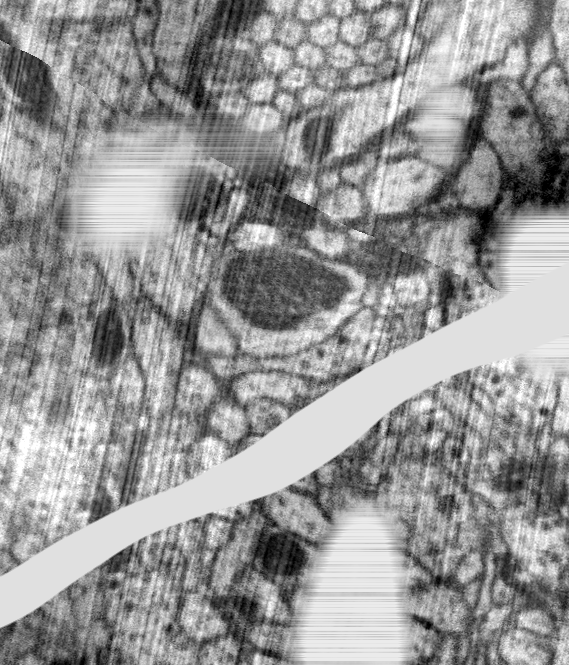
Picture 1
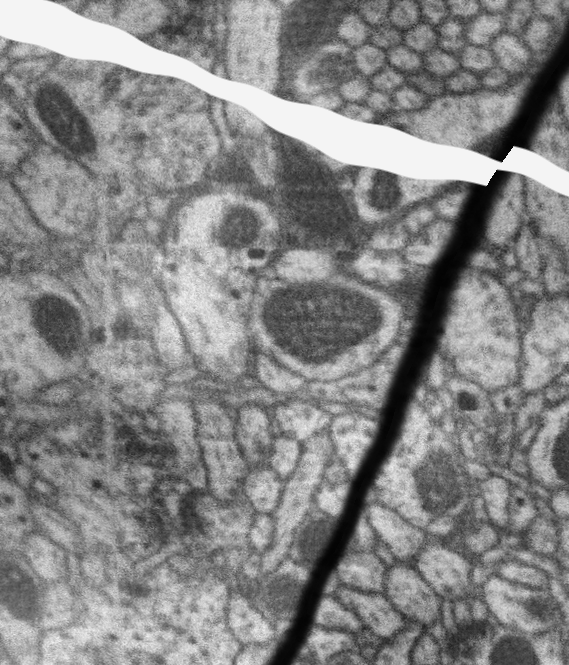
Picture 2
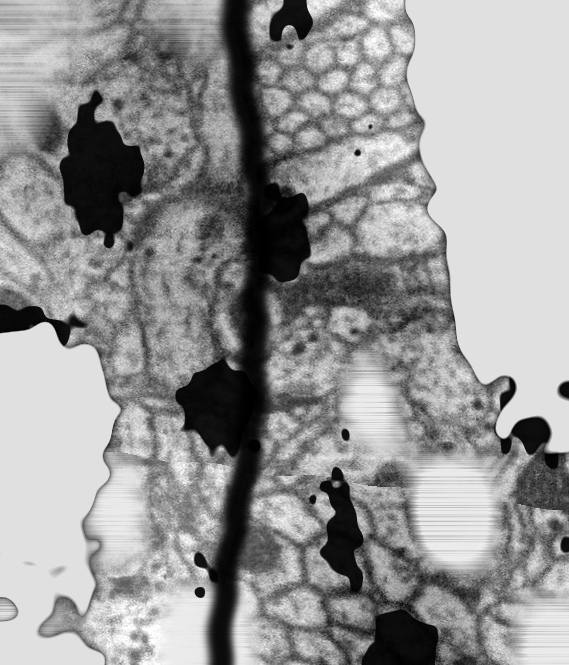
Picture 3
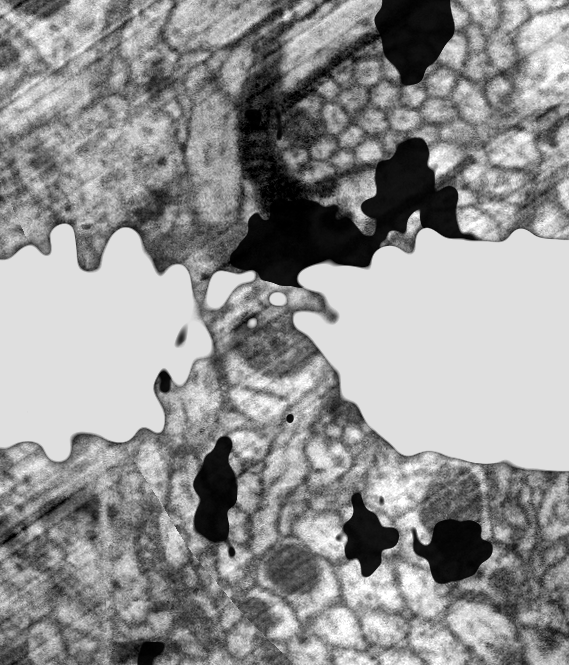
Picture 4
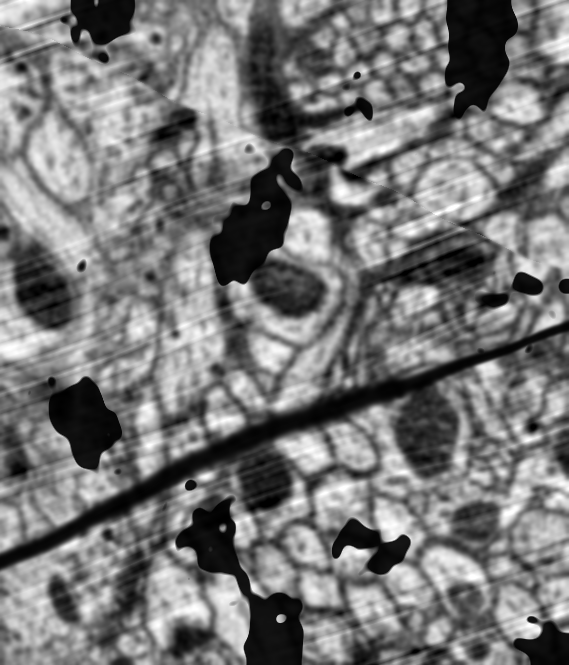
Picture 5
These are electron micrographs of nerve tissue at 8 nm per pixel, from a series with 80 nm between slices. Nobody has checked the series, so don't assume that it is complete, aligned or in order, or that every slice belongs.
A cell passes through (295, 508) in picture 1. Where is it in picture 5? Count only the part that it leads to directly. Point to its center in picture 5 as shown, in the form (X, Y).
(305, 443)

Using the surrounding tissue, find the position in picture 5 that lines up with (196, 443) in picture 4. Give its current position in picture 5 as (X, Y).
(195, 375)

